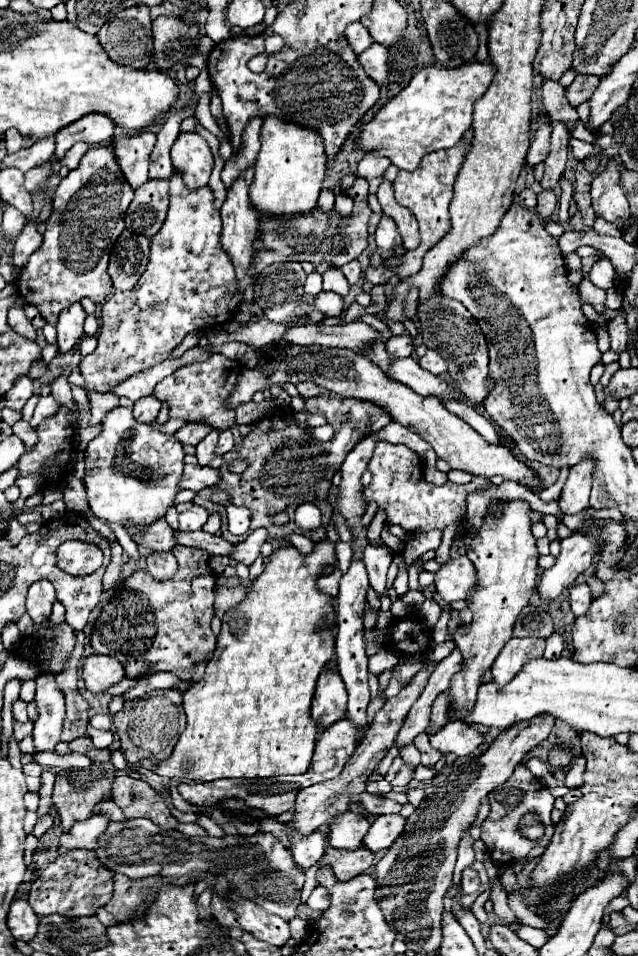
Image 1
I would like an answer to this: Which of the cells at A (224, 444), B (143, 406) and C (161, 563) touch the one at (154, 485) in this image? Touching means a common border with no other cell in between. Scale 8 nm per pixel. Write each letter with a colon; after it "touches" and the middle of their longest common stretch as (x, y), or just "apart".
A: apart
B: touches (138, 420)
C: apart

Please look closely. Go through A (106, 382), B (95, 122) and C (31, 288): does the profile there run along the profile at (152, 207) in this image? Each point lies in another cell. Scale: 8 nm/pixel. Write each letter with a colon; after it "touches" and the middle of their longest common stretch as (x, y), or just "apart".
A: touches (167, 209)
B: apart
C: touches (127, 208)

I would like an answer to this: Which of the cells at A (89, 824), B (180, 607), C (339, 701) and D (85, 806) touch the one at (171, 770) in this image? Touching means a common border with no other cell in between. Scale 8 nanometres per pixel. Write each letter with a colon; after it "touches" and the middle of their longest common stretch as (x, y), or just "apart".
A: apart
B: touches (213, 650)
C: touches (312, 699)
D: apart

